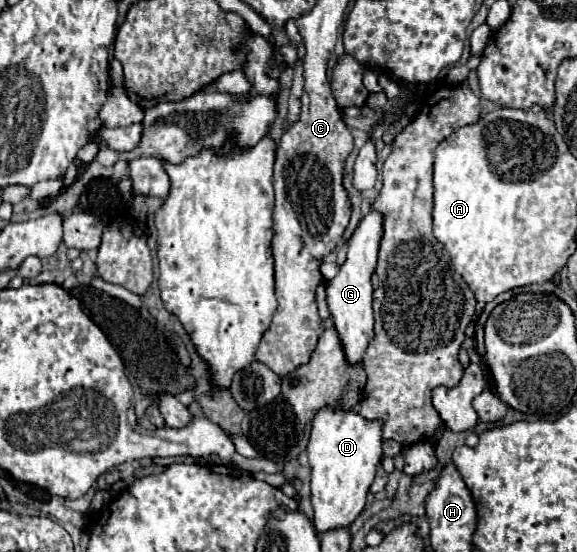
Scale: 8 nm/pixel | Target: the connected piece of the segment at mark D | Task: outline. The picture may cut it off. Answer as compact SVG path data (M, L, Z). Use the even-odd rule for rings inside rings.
M323 408L317 412L311 428L311 438L307 444L309 464L311 464L311 504L313 504L313 520L315 530L319 534L337 530L337 528L349 528L357 516L363 512L367 502L369 486L375 478L375 466L383 458L381 450L381 422L367 422L363 416L355 412L335 412L331 408Z

